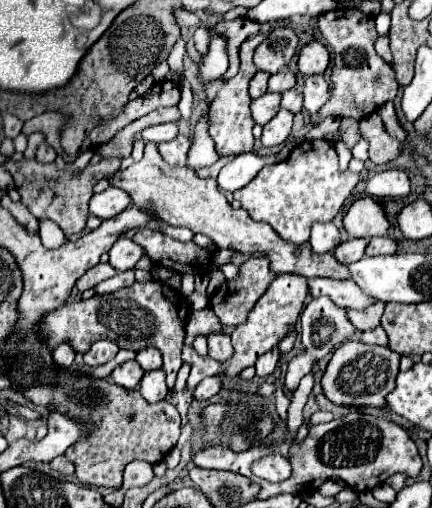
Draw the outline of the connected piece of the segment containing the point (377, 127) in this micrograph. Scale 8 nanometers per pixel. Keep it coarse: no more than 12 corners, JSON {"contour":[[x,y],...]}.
{"contour":[[376,112],[360,120],[374,164],[390,162],[402,144],[386,134]]}

